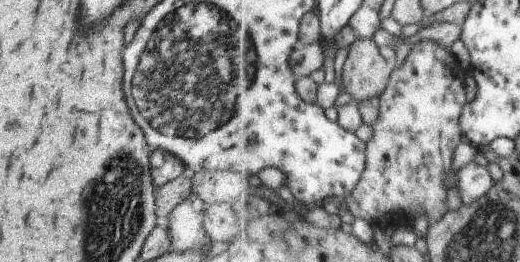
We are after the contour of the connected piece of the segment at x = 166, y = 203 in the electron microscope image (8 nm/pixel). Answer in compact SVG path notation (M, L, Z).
M180 175L155 189L155 213L162 222L191 193L191 180L192 178Z

